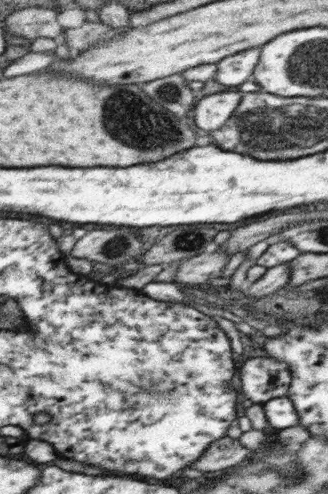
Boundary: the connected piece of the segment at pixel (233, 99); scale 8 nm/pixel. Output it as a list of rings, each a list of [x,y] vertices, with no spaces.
[[[223,91],[206,95],[194,105],[195,121],[199,128],[215,134],[235,112],[243,96],[240,91]]]

